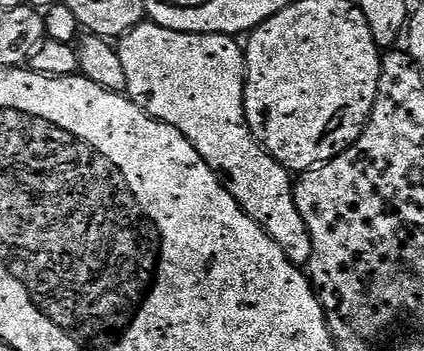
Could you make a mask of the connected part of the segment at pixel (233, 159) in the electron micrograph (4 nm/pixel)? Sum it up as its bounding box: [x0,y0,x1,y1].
[118,21,312,265]

